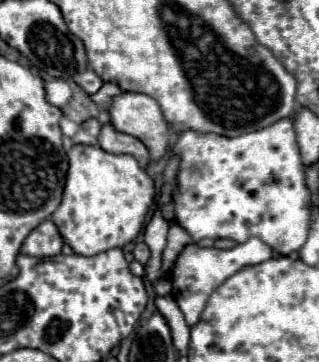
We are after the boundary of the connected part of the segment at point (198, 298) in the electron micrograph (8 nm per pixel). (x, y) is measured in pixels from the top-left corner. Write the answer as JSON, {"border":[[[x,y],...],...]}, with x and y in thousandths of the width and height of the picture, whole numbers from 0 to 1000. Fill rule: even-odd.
{"border":[[[784,657],[721,691],[683,691],[683,685],[627,685],[614,674],[589,674],[545,740],[533,746],[527,768],[539,773],[539,818],[558,834],[564,856],[577,862],[577,878],[589,890],[589,901],[608,901],[627,884],[627,867],[652,834],[652,818],[702,779],[715,773],[727,757],[740,757],[752,740],[777,735],[777,729],[809,729],[828,724],[853,707],[853,685],[840,685],[840,674],[828,674],[815,657]]]}

